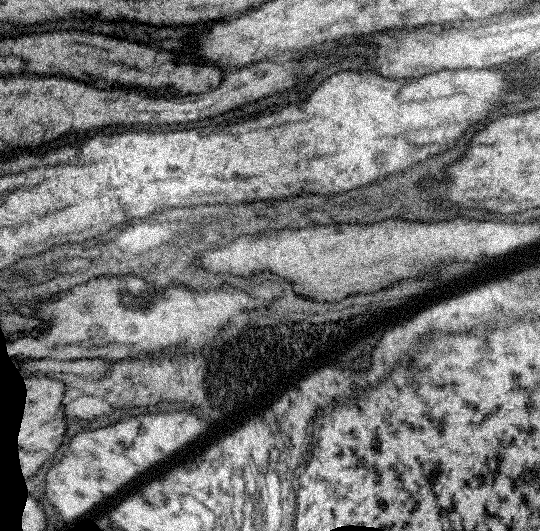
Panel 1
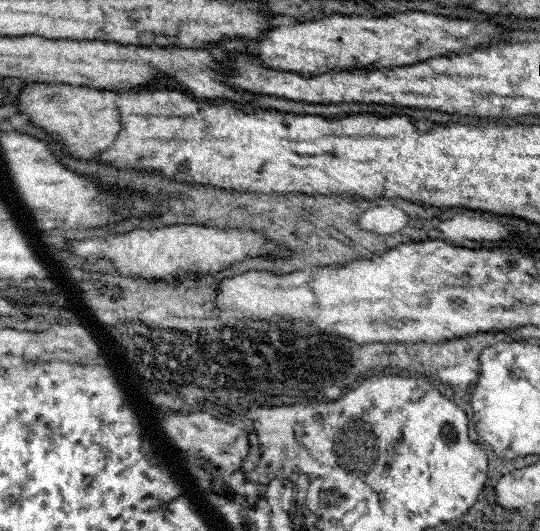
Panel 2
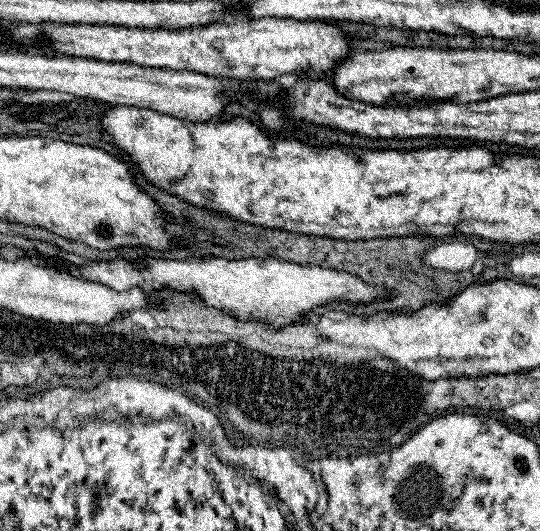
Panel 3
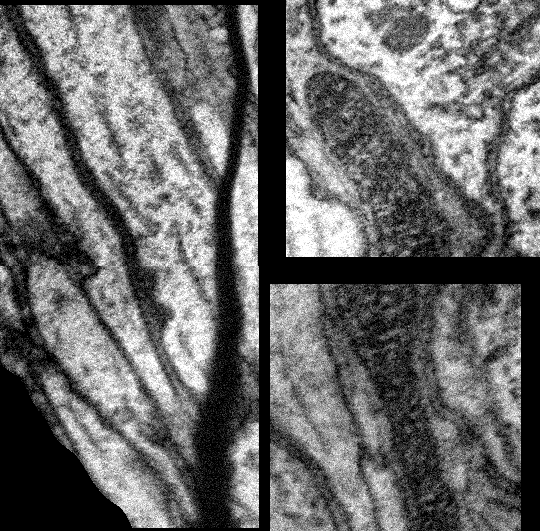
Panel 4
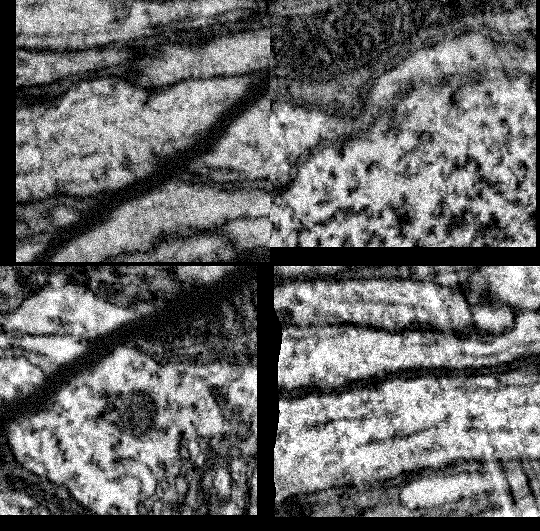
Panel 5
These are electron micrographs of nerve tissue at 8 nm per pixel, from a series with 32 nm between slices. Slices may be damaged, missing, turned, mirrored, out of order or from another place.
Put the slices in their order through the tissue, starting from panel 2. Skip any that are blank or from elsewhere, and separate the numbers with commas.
2, 3, 1, 5, 4

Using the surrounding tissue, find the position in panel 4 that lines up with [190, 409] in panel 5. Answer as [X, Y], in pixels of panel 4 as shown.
[428, 79]

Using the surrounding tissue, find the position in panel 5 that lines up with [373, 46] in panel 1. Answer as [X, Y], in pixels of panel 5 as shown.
[124, 57]

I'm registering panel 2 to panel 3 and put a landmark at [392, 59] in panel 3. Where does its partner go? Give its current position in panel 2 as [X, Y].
[321, 30]

